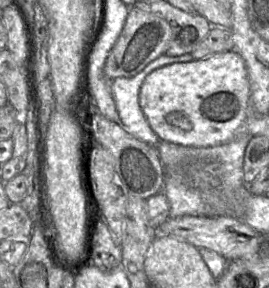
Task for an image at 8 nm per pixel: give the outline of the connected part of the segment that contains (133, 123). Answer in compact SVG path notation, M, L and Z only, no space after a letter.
M191 53L181 56L162 55L150 62L142 71L132 77L119 77L110 80L110 87L121 125L138 139L155 145L158 136L151 129L139 104L139 91L145 78L154 70L175 63L193 60Z

